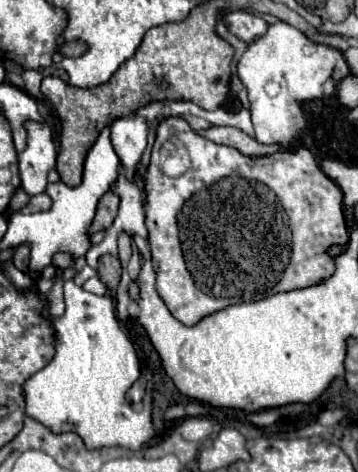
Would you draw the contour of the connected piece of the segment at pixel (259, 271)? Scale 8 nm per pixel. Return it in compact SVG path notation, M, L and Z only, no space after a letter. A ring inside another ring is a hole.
M182 117L164 119L156 129L156 141L144 177L144 189L146 189L144 211L146 211L152 265L156 271L156 289L162 301L166 303L166 307L170 309L170 313L180 323L192 327L200 319L220 309L226 309L230 305L264 299L280 291L310 287L320 283L322 279L328 279L334 273L334 259L326 251L334 243L334 239L332 233L324 231L314 221L314 211L328 205L328 199L314 201L316 197L314 193L326 193L332 189L332 183L326 183L324 177L326 177L324 171L318 167L314 155L306 147L300 147L296 151L282 149L264 157L246 157L238 149L232 149L228 145L218 145L198 135ZM170 139L176 139L182 145L186 145L190 155L190 169L180 177L164 175L158 165L160 149Z

